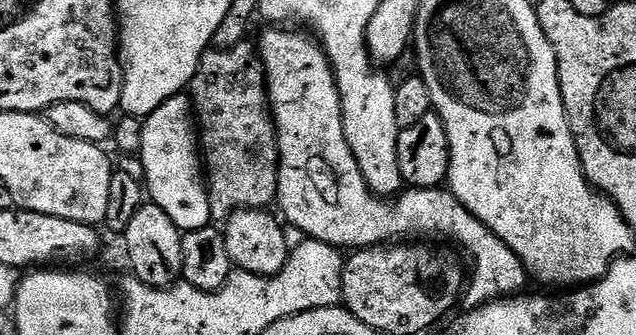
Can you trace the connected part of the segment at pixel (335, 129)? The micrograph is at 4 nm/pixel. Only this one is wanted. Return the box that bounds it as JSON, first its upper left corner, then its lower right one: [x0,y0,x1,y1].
[257,26,529,309]

